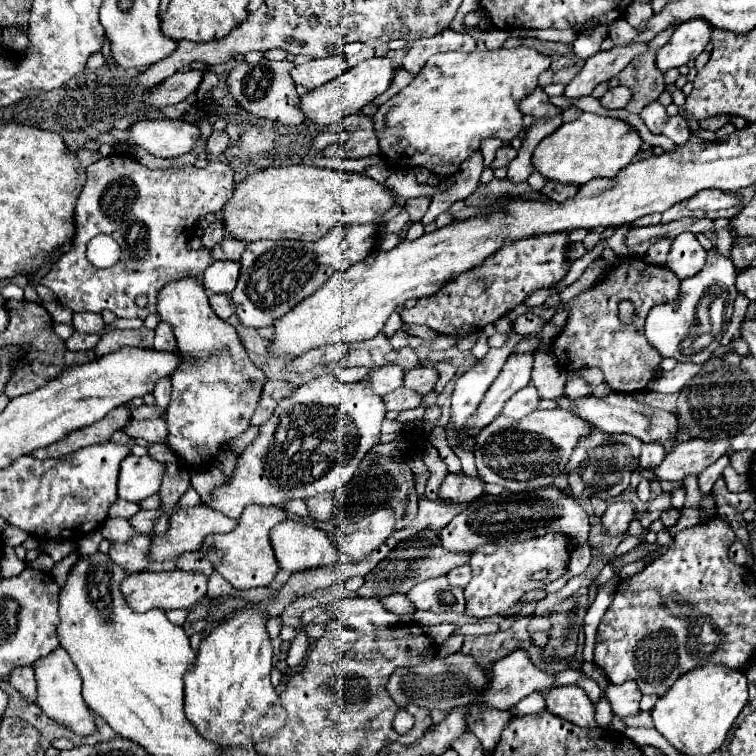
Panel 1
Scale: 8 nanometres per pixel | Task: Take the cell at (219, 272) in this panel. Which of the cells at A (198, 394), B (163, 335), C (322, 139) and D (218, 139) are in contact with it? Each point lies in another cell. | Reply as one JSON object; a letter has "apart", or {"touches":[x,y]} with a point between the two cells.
{"A":{"touches":[203,286]},"B":"apart","C":"apart","D":"apart"}

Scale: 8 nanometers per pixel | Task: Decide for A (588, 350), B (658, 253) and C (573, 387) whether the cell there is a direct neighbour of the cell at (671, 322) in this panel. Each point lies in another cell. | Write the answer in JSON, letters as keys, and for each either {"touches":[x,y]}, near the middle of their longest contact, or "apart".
{"A":{"touches":[647,314]},"B":"apart","C":"apart"}

